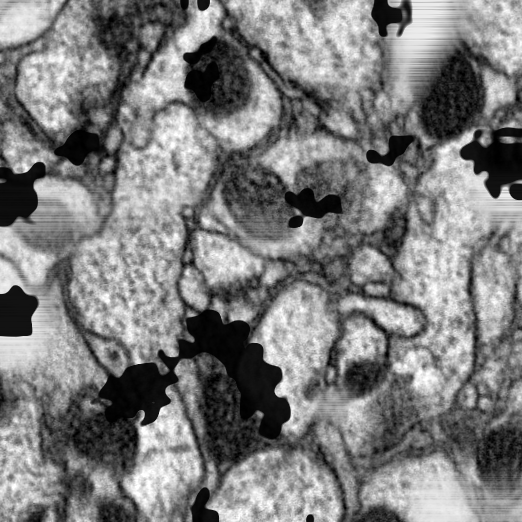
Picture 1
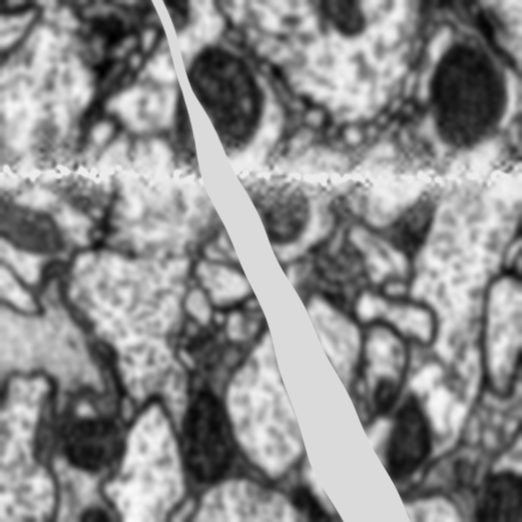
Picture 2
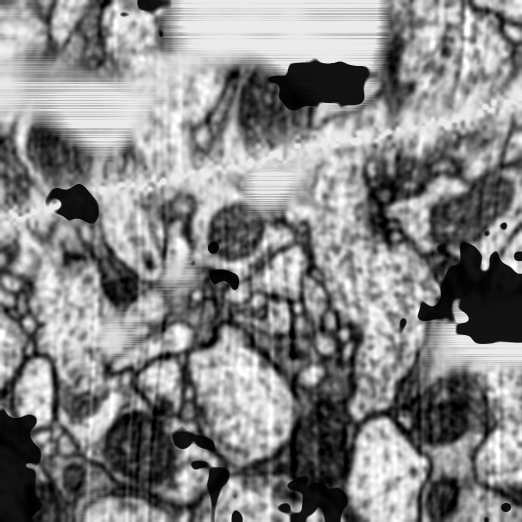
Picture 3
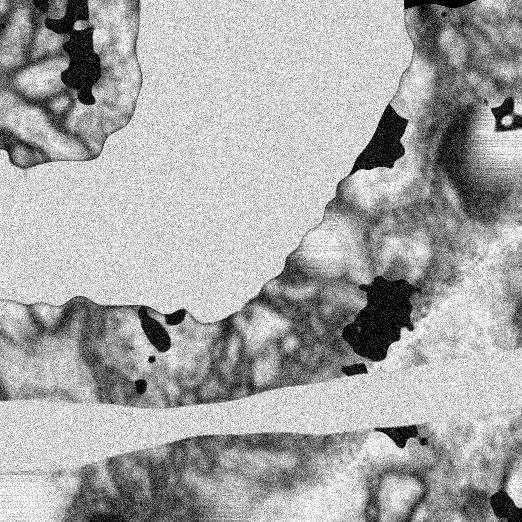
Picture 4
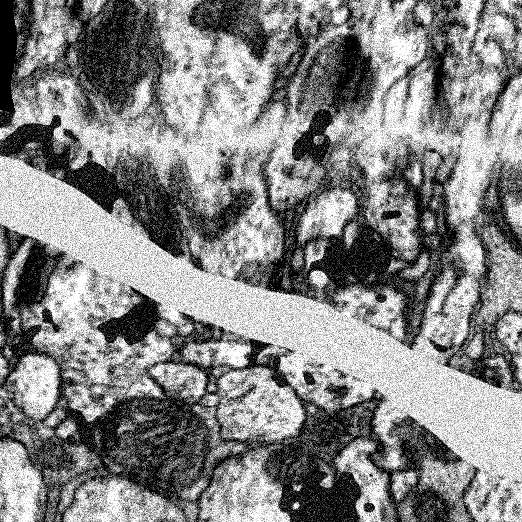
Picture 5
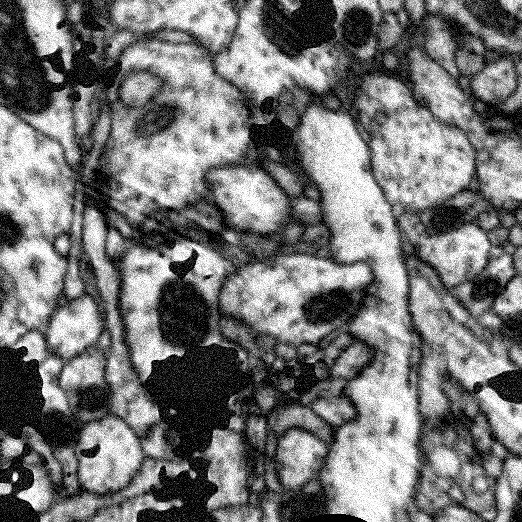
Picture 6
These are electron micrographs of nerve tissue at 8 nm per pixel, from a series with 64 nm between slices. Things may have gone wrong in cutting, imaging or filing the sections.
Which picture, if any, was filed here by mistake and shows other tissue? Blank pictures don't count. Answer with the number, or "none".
6

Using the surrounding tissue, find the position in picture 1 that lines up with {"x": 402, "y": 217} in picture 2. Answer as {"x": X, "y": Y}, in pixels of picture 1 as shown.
{"x": 383, "y": 222}

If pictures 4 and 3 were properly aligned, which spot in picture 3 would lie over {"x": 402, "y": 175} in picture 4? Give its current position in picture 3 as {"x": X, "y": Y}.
{"x": 140, "y": 136}

